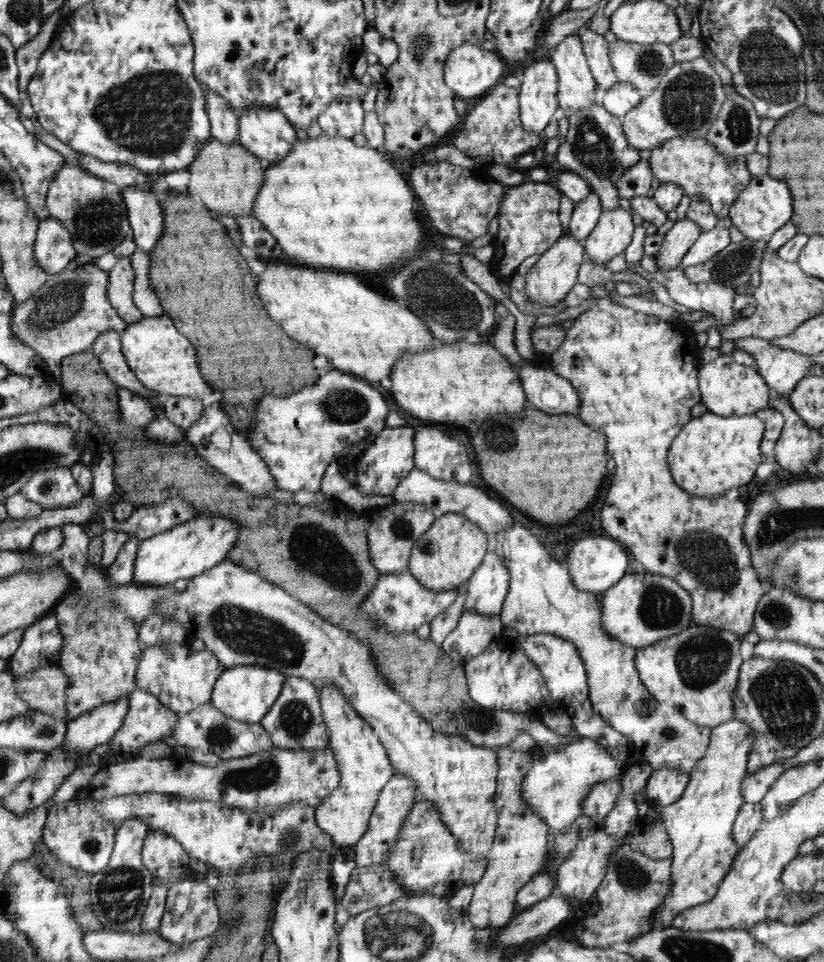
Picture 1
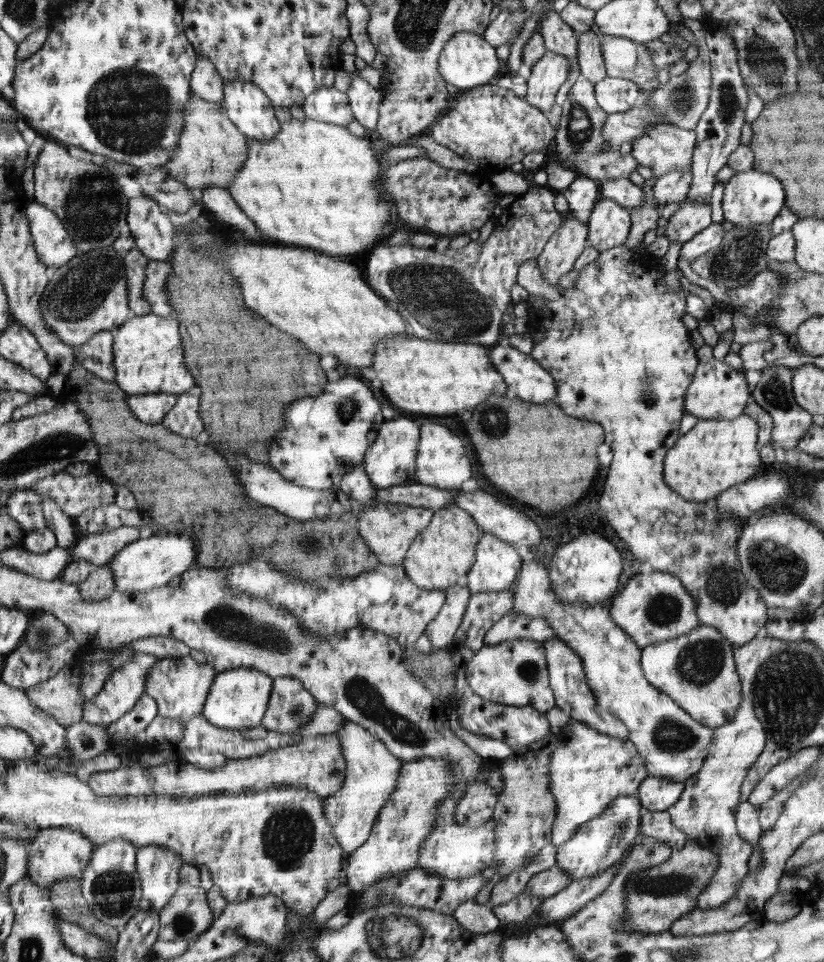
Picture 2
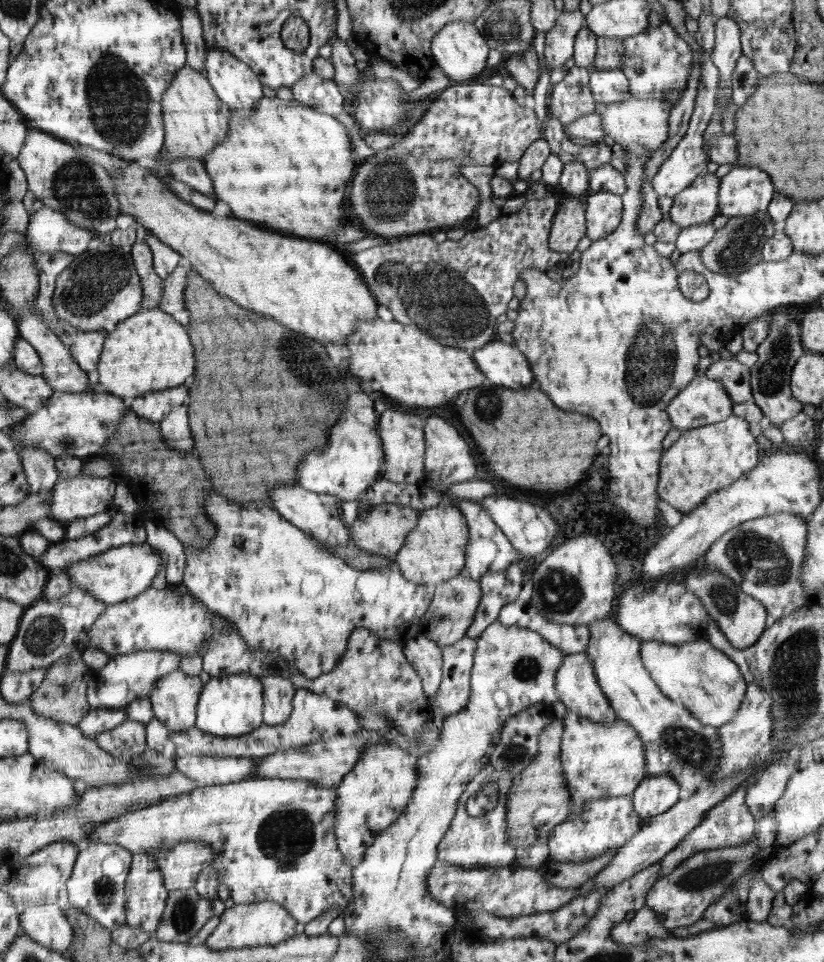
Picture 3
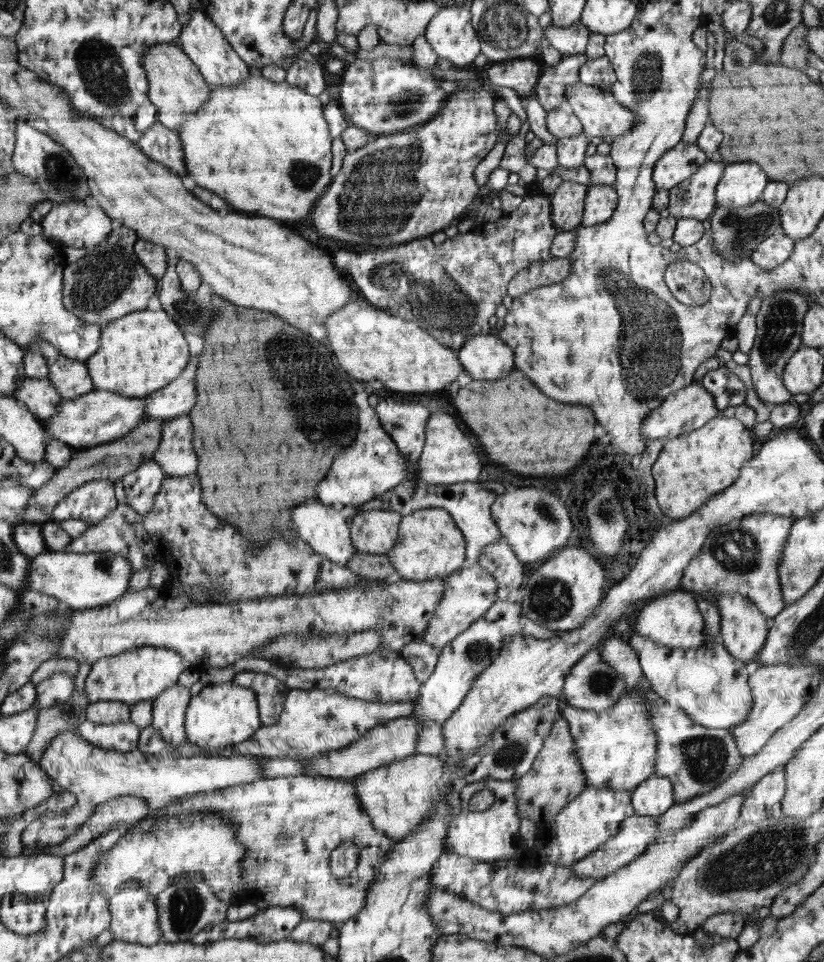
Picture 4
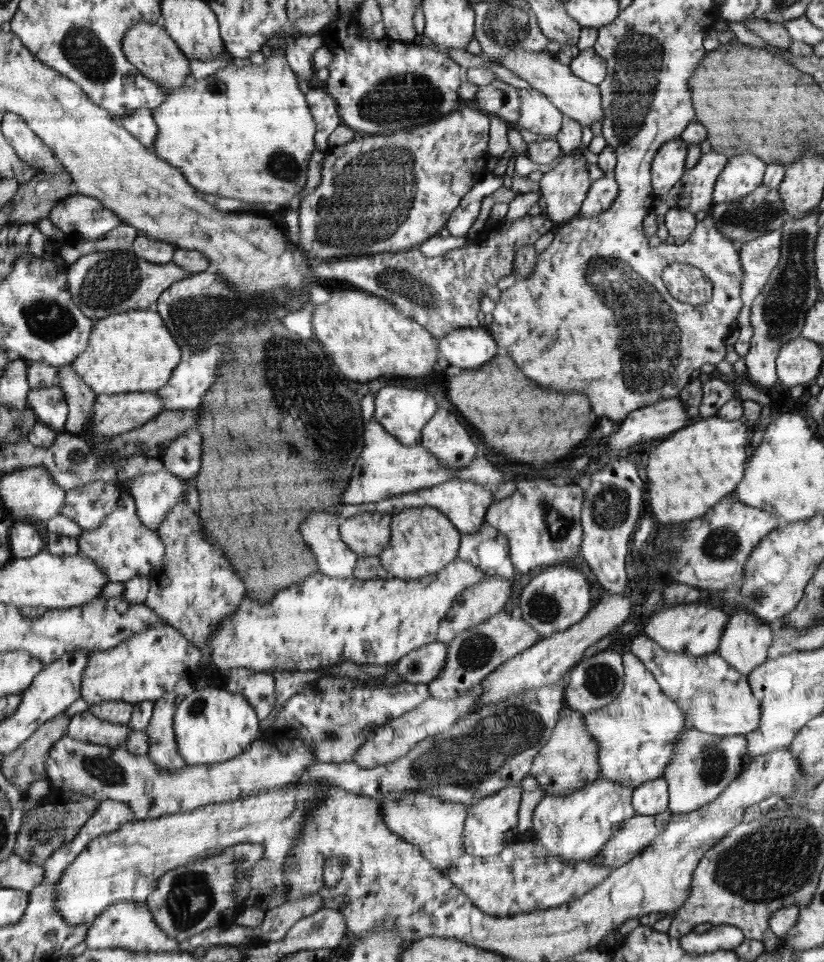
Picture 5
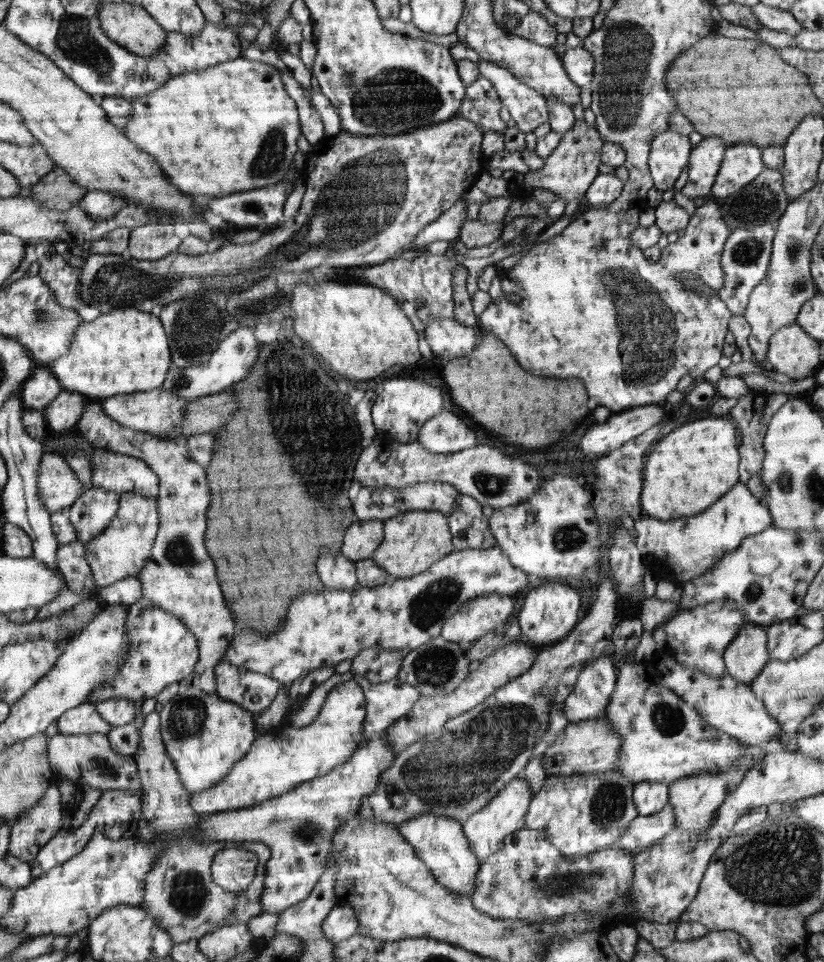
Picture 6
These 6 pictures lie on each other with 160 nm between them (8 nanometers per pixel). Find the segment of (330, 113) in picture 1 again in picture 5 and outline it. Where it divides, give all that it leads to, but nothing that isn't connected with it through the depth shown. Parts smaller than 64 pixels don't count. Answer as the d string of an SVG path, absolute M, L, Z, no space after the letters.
M295 35L289 39L285 54L291 62L291 69L296 72L298 80L310 82L316 74L312 64L312 55L322 45L322 37L317 35Z

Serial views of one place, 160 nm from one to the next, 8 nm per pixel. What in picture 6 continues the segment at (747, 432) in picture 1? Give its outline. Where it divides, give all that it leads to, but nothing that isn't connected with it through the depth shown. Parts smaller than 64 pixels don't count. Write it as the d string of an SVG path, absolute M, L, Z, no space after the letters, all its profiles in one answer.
M713 416L684 424L652 446L640 496L644 512L663 521L696 516L726 494L740 476L737 431L731 419Z

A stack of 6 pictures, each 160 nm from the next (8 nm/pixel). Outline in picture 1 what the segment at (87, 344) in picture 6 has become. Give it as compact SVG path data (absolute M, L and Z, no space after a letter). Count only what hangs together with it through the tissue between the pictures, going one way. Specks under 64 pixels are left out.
M168 314L143 317L138 322L127 324L122 331L122 351L139 381L148 390L164 397L172 395L202 399L214 391L199 371L195 346L179 332Z

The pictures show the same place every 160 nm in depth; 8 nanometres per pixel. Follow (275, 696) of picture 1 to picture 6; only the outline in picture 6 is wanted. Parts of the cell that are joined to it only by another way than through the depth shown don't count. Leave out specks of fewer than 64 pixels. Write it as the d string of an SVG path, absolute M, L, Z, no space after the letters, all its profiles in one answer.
M187 685L179 691L177 697L159 707L159 717L162 721L160 734L163 737L163 743L166 744L167 755L174 761L180 780L183 780L184 788L190 795L207 790L225 778L235 764L251 750L259 735L258 726L255 724L251 711L231 701L223 700L217 694L206 693L203 689Z

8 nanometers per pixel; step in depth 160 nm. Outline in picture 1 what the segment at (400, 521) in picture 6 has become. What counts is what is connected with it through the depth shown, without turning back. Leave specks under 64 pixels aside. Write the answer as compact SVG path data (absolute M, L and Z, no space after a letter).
M438 514L430 528L414 543L408 572L436 592L458 590L475 573L487 554L486 533L464 515Z

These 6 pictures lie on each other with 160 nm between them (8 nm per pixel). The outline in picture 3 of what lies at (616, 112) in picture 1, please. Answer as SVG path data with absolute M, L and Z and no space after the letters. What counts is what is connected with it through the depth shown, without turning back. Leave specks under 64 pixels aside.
M597 70L589 74L589 85L598 104L610 104L632 98L628 78L621 70Z

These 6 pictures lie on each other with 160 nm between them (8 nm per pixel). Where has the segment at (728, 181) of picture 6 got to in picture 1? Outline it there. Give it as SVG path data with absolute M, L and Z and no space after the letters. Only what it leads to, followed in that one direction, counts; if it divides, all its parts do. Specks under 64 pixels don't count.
M768 174L751 176L746 188L740 192L736 200L730 206L728 218L732 219L732 224L751 239L768 239L786 221L791 221L794 216L792 208L792 196L790 190L784 182Z

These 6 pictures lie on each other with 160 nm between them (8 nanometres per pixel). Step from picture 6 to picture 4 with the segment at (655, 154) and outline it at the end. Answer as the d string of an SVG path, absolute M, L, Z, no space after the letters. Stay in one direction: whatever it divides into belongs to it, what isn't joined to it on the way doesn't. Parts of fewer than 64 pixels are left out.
M682 140L667 150L653 168L653 181L657 190L670 190L691 177L707 161L706 153L697 143Z

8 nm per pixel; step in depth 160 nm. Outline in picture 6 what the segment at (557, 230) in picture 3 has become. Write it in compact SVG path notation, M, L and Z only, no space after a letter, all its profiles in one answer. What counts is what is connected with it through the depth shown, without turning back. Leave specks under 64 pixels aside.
M575 119L572 128L563 134L560 142L552 151L552 154L545 158L545 165L536 172L530 172L521 178L535 187L547 188L556 194L560 200L567 202L567 206L575 198L586 194L588 187L599 173L598 166L601 163L601 148L605 140L597 129L597 125L590 126L585 119Z

